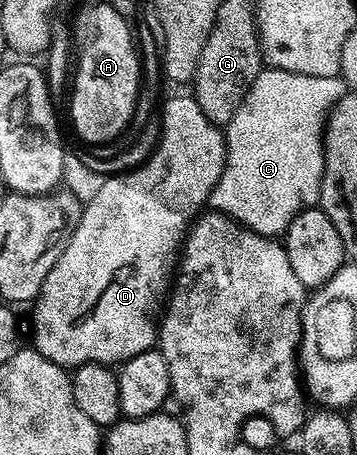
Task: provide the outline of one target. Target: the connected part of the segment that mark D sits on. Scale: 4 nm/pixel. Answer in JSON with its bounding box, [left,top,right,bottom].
[31,96,228,371]

